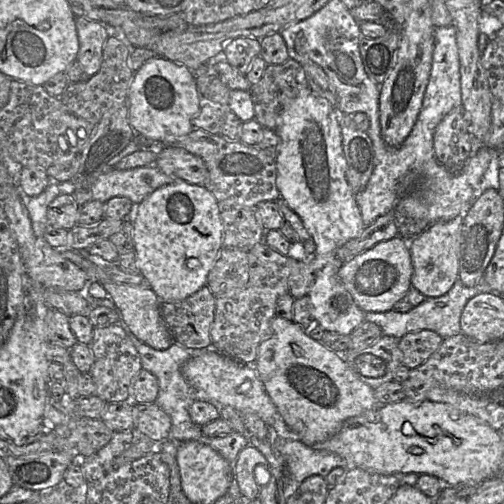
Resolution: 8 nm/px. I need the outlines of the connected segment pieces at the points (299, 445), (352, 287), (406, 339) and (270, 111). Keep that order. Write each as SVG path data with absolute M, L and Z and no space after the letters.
M267 426L267 430L267 440L249 435L248 442L264 455L269 463L269 472L286 472L289 478L300 484L310 476L319 475L325 478L332 469L346 466L345 460L338 454L316 450L299 440L283 439L271 426Z
M400 236L383 241L371 249L355 256L344 263L338 271L338 276L346 290L352 296L355 304L365 313L367 312L386 312L394 309L397 302L402 300L408 290L412 287L411 277L413 273L411 255L408 241Z
M432 330L406 334L399 340L403 354L402 364L410 370L422 365L441 345L443 339Z
M295 60L280 65L268 65L261 79L249 90L255 109L255 119L264 127L276 131L282 114L301 96L311 93L304 67Z

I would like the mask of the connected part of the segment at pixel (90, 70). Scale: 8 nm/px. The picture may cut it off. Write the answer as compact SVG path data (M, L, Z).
M76 17L80 49L77 60L88 77L94 76L101 67L103 48L111 36L111 30L85 17Z

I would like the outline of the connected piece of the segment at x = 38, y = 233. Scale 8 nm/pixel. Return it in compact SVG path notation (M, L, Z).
M52 181L40 195L25 197L25 205L28 209L32 229L37 239L44 239L44 233L48 226L47 212L49 205L67 189L66 186Z

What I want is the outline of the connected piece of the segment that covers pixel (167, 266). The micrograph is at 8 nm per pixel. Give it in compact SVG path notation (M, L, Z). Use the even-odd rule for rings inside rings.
M178 181L173 185L161 187L147 196L134 210L133 216L125 220L131 220L133 224L133 251L137 270L148 281L150 288L155 292L160 302L178 302L191 296L206 286L208 274L213 268L217 257L223 248L223 223L221 220L221 210L213 194L203 185L191 185L185 181Z

